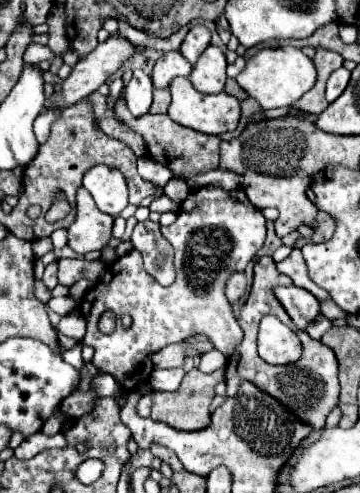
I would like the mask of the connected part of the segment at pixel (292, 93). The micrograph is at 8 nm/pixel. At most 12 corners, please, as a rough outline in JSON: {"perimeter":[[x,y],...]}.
{"perimeter":[[265,47],[237,83],[263,109],[297,103],[315,85],[301,49]]}

